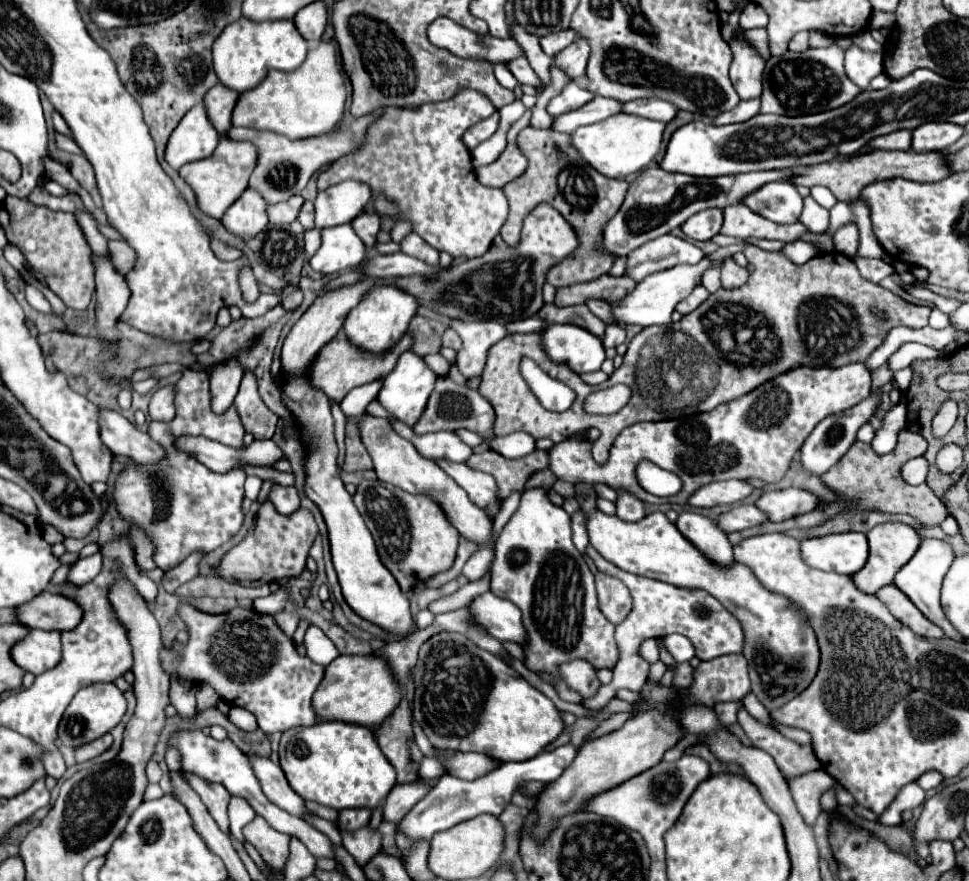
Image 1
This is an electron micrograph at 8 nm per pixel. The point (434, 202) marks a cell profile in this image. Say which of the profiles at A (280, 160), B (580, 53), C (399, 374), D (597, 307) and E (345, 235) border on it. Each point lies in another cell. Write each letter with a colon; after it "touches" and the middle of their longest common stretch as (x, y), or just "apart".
A: touches (361, 146)
B: apart
C: apart
D: apart
E: apart

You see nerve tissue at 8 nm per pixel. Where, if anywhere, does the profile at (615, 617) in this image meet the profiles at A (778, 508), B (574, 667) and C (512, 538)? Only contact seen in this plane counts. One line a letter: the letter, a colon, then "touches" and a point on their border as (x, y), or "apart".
A: apart
B: apart
C: touches (598, 605)

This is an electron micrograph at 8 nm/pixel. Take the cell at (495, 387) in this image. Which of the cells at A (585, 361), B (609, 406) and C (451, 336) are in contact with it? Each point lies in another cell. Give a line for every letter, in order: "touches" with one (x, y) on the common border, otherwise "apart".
A: touches (555, 361)
B: touches (603, 388)
C: apart

